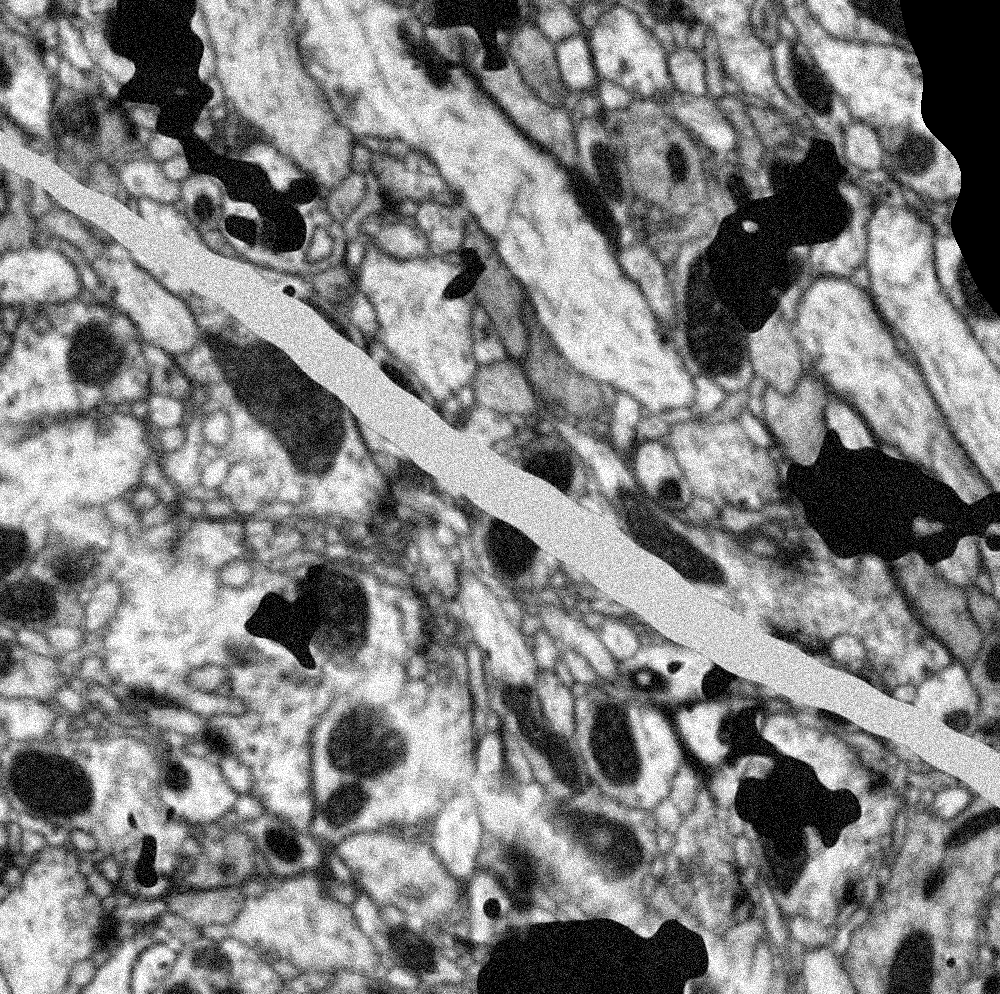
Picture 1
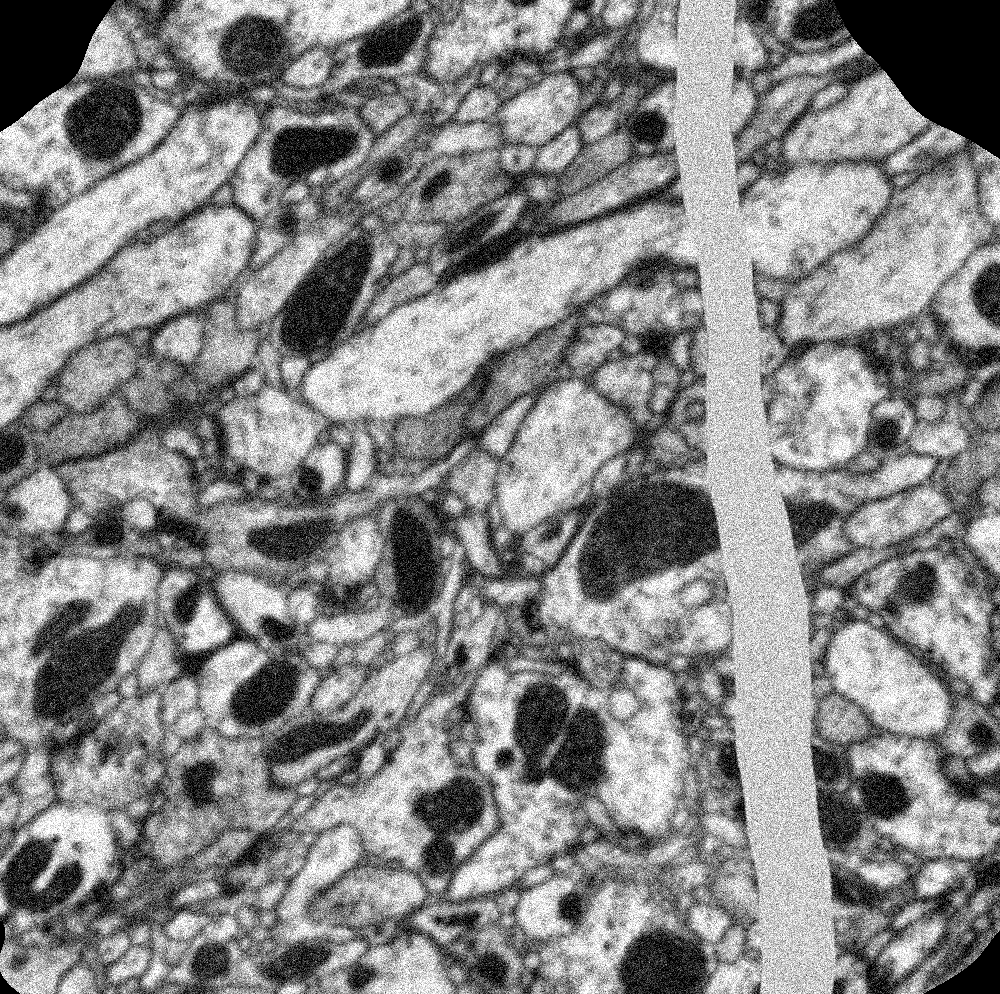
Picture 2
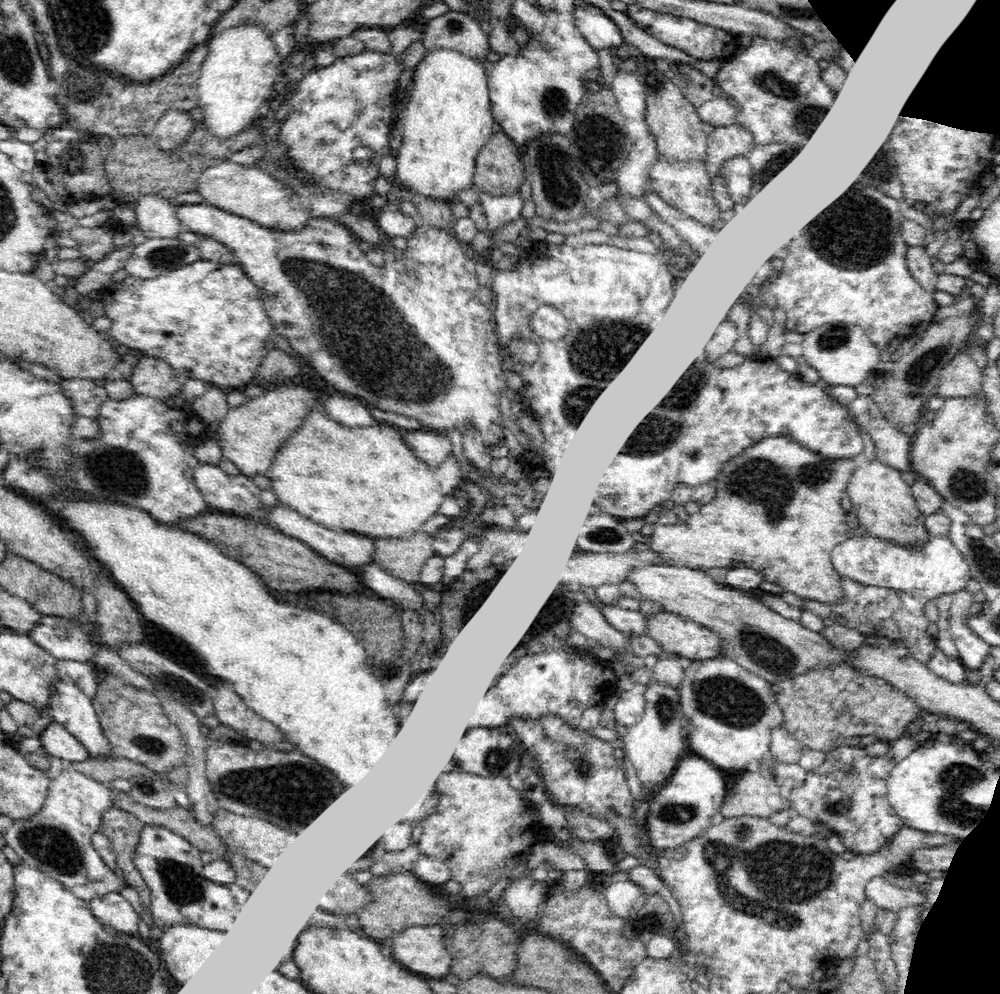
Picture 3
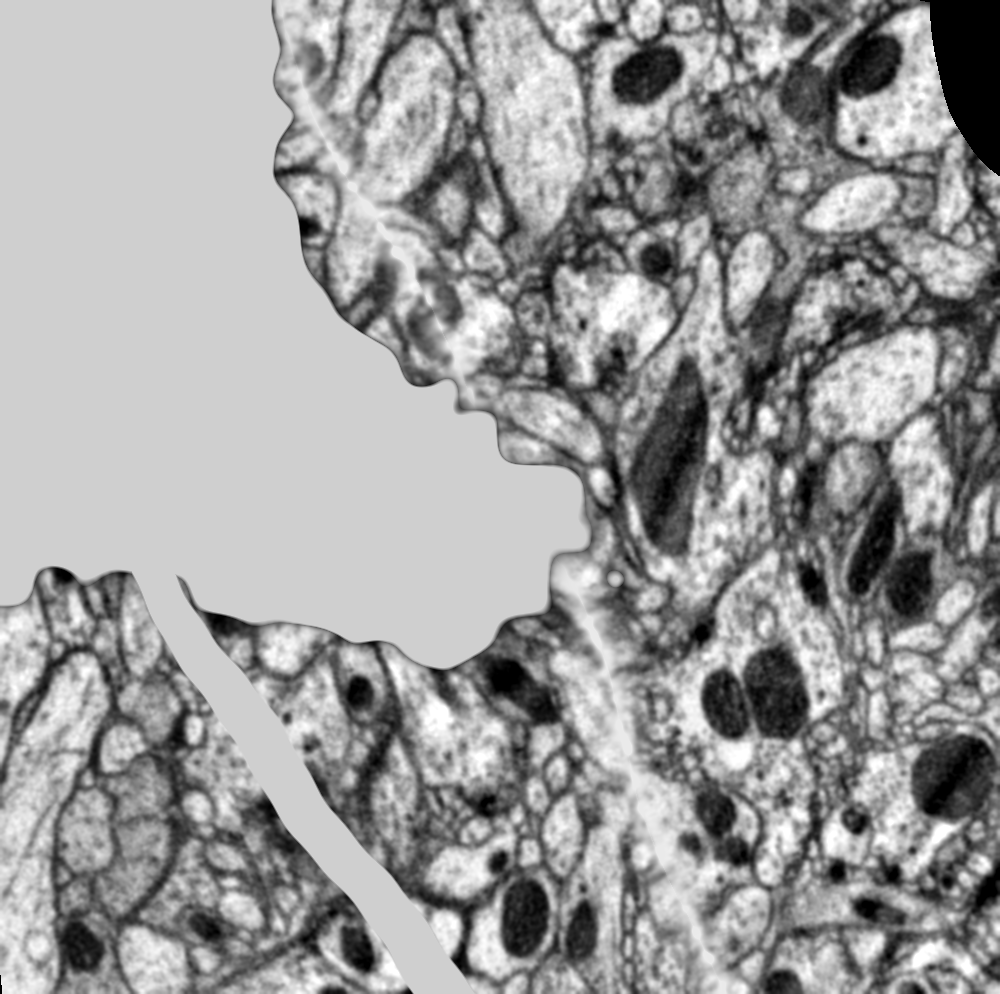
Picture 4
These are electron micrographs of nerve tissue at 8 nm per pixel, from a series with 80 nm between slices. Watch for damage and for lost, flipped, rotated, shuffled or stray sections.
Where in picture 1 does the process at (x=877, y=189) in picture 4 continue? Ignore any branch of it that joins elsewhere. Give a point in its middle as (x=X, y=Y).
(x=38, y=276)

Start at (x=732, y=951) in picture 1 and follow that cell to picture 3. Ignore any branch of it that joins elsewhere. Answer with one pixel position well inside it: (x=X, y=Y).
(x=759, y=904)

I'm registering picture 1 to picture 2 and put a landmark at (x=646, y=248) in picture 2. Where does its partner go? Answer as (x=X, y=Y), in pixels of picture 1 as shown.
(x=441, y=127)

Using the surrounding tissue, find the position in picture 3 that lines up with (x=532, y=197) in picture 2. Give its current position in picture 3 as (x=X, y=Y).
(x=103, y=637)

